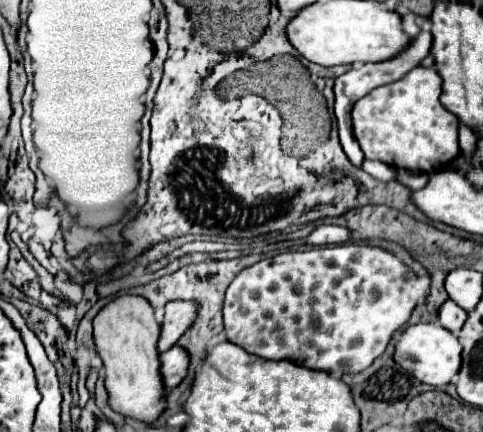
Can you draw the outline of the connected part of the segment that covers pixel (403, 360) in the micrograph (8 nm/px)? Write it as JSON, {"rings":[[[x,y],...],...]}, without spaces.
{"rings":[[[417,323],[417,325],[409,325],[397,345],[395,345],[395,363],[399,363],[407,373],[415,375],[419,381],[433,385],[433,387],[441,387],[453,381],[453,377],[459,371],[459,363],[461,363],[461,343],[459,339],[455,339],[455,335],[451,331],[447,331],[445,327],[437,325],[437,323]]]}

